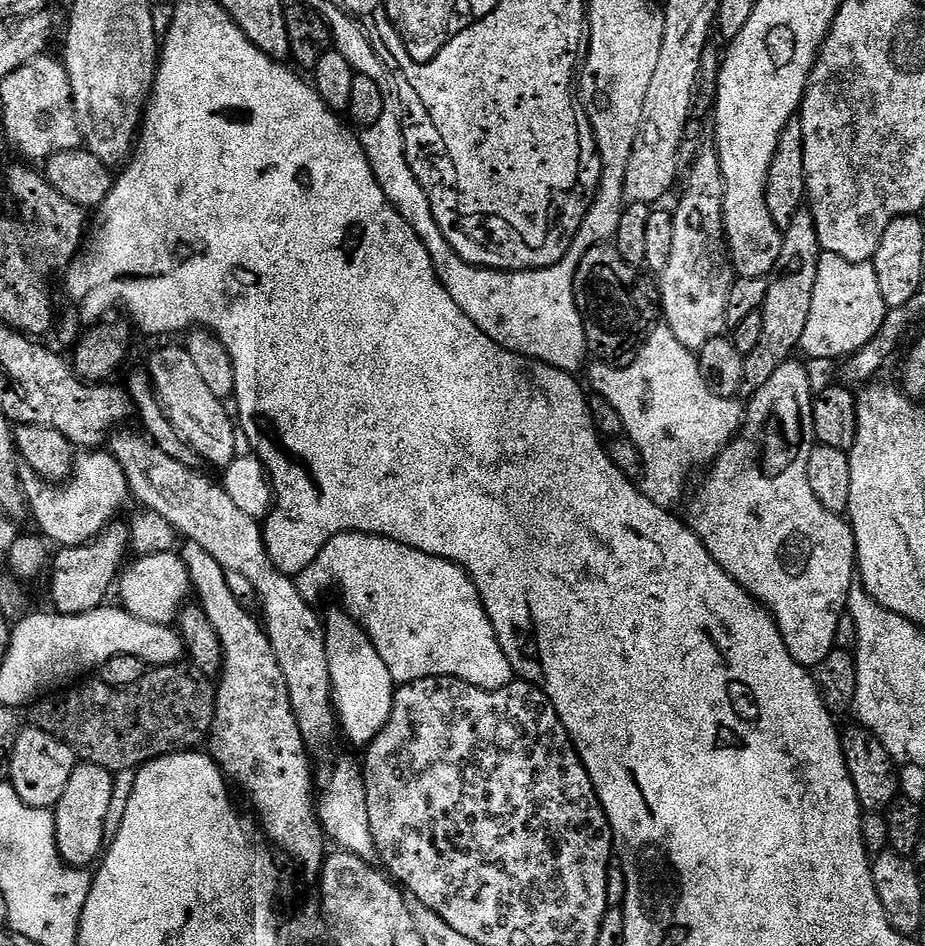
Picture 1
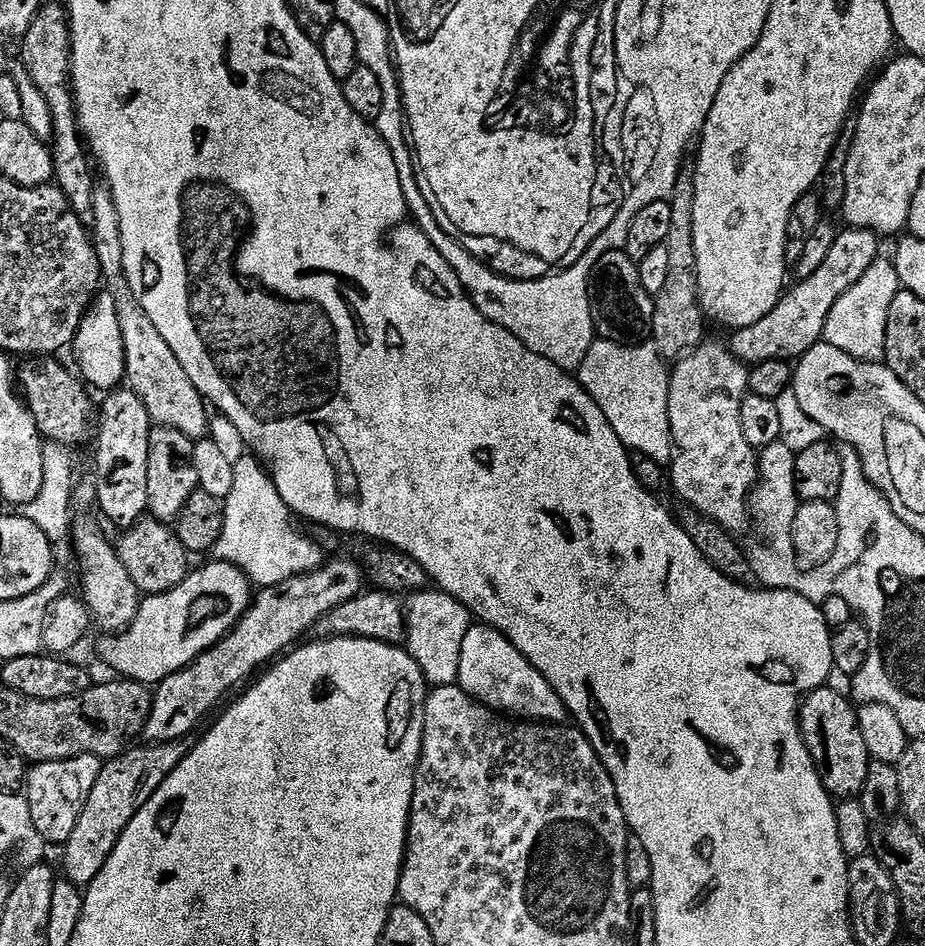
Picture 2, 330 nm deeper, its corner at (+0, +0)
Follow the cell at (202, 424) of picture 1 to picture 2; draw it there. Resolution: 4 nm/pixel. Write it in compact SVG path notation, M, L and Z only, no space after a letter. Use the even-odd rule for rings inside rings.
M98 194L92 203L91 231L94 233L96 253L100 271L106 281L106 288L112 291L116 299L114 311L120 322L120 342L122 345L122 368L126 373L127 387L140 399L153 422L161 428L173 428L190 437L193 442L208 436L210 412L200 392L190 382L186 370L178 362L174 350L166 346L166 338L158 334L154 322L140 307L129 281L125 280L124 263L122 262L122 234L116 208L109 197ZM96 231L96 232L95 232ZM205 408L205 409L204 409ZM208 411L208 412L207 412Z

